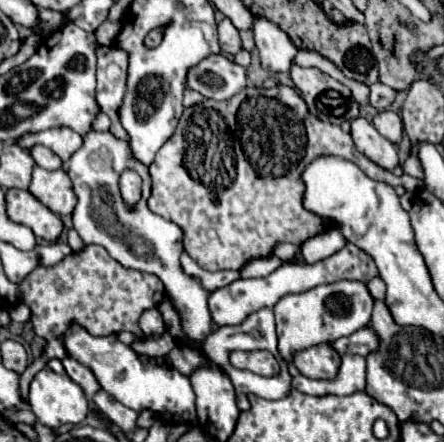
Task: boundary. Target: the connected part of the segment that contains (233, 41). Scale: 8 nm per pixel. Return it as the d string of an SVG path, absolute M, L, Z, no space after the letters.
M225 18L219 24L219 44L221 44L221 50L231 56L235 56L243 48L241 38L239 38L239 30L233 26L233 22L229 18Z

